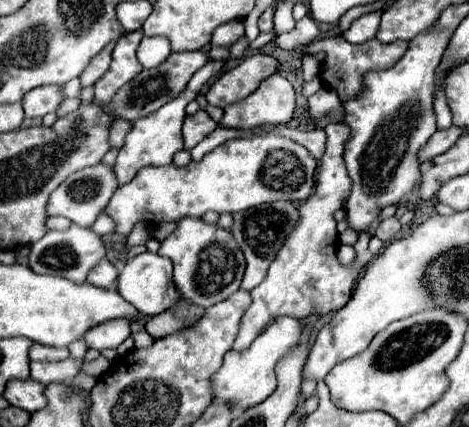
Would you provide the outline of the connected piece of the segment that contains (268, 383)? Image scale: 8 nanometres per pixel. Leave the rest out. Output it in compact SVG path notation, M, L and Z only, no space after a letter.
M277 317L253 341L253 345L247 351L243 351L243 353L227 351L221 369L213 375L213 401L215 403L229 401L233 405L239 405L241 409L247 409L247 407L253 407L253 405L265 401L277 387L277 379L275 379L277 361L281 361L281 357L289 355L291 347L297 345L297 341L301 341L301 337L303 337L303 329L297 319Z

